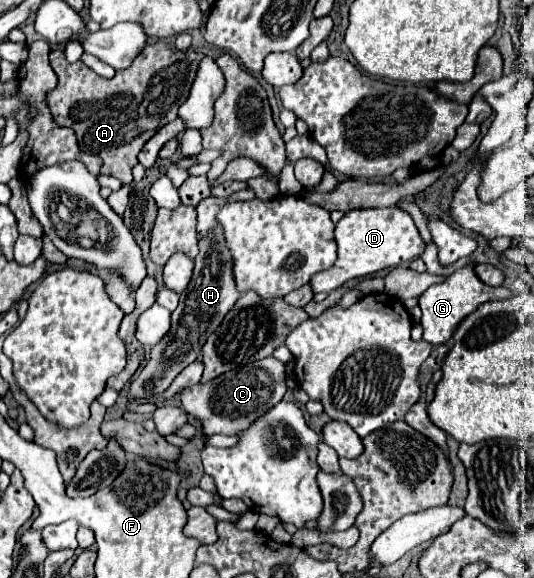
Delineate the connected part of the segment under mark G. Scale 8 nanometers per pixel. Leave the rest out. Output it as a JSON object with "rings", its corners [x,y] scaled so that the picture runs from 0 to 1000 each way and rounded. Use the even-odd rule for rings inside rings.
{"rings":[[[884,460],[861,464],[850,474],[843,474],[828,491],[813,491],[805,495],[790,512],[787,512],[787,533],[790,533],[790,567],[794,567],[794,588],[805,592],[809,599],[824,599],[835,595],[854,567],[861,564],[861,557],[884,543],[899,526],[918,522],[918,519],[948,519],[959,516],[959,502],[955,498],[925,498],[925,495],[910,495],[906,488],[899,488],[888,478]]]}

